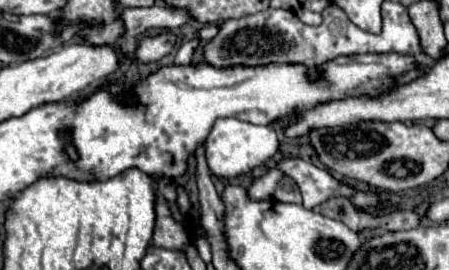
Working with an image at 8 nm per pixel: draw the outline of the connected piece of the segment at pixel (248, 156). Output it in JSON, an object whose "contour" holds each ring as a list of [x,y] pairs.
{"contour":[[[220,118],[214,122],[212,132],[206,138],[206,162],[212,174],[222,178],[234,178],[248,174],[252,168],[266,164],[278,152],[278,138],[272,126],[258,126],[238,118]]]}

